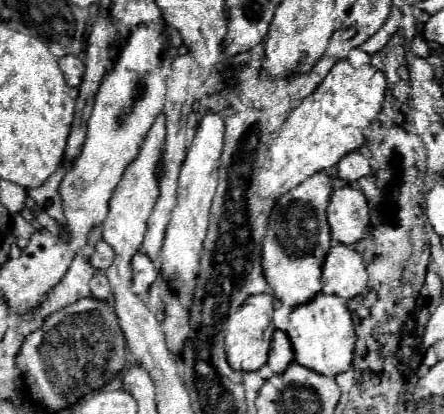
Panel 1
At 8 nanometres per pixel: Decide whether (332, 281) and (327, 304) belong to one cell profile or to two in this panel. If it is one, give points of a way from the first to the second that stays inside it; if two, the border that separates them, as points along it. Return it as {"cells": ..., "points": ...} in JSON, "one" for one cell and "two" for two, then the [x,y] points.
{"cells":"two","points":[[321,292],[326,293],[327,295],[336,295],[337,297],[341,297],[341,299],[347,301]]}

